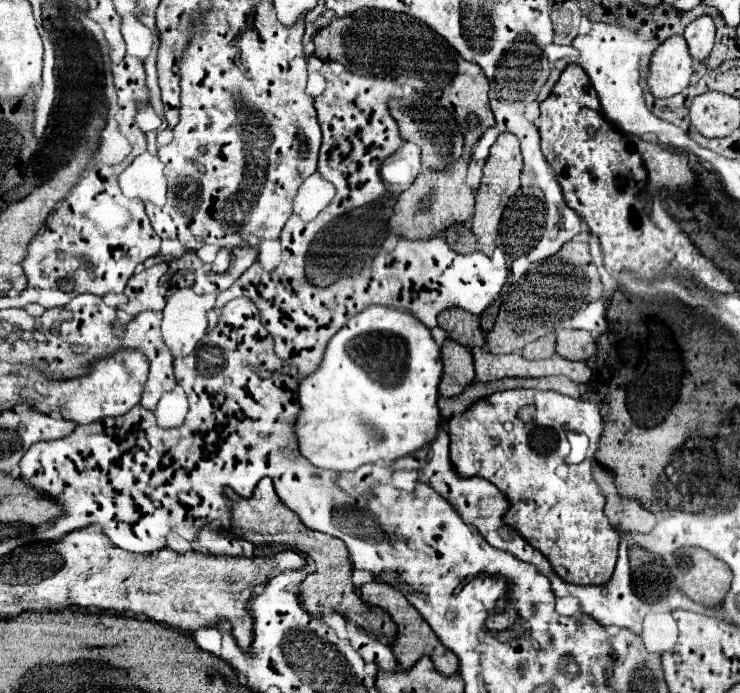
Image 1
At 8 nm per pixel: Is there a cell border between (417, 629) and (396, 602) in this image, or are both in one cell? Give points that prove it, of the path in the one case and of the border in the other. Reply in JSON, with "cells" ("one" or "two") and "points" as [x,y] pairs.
{"cells":"one","points":[[406,614]]}

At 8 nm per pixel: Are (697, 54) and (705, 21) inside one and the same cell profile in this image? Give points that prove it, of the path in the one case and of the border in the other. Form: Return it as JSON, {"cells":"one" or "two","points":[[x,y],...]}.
{"cells":"one","points":[[701,38]]}

